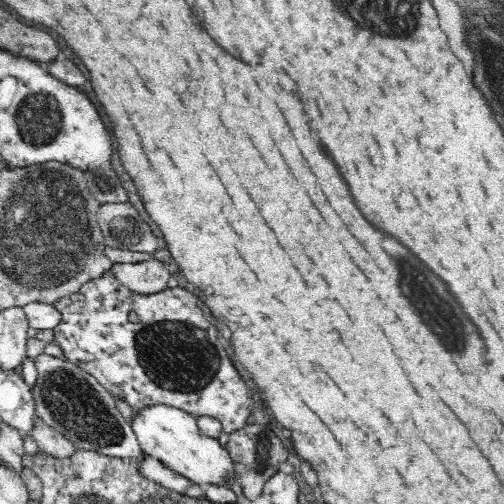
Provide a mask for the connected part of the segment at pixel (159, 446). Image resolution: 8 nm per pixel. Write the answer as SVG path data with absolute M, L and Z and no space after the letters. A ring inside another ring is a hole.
M164 404L146 406L134 412L130 426L146 455L162 461L164 466L185 476L194 484L226 486L230 480L235 480L236 471L230 453L218 439L206 436L197 425L197 418L186 411Z

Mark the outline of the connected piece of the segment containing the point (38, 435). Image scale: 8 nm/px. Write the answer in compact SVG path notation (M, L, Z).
M36 416L29 435L35 440L41 452L59 459L72 456L77 450L71 440L55 431L38 416Z

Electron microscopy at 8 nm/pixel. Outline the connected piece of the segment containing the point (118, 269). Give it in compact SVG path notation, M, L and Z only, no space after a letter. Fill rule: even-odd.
M156 259L138 264L114 263L111 272L122 285L140 296L157 294L174 284L170 272Z

